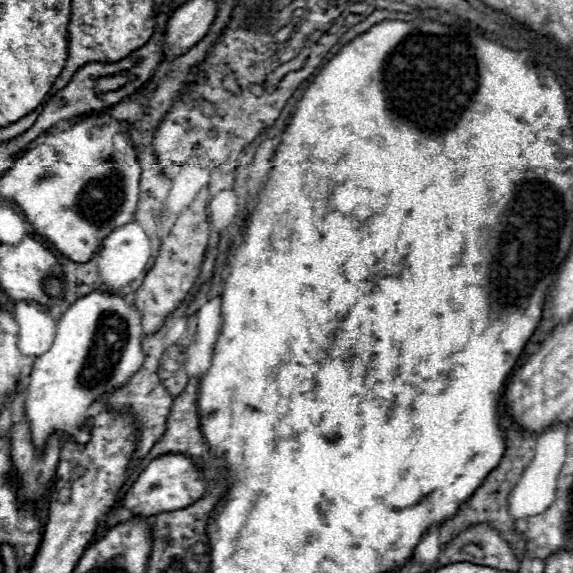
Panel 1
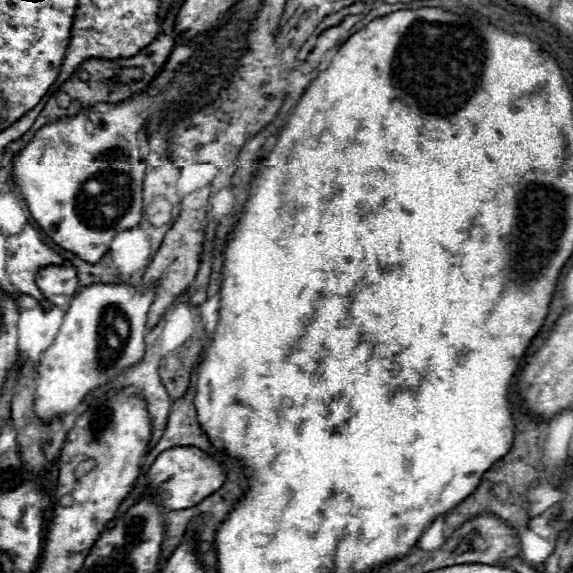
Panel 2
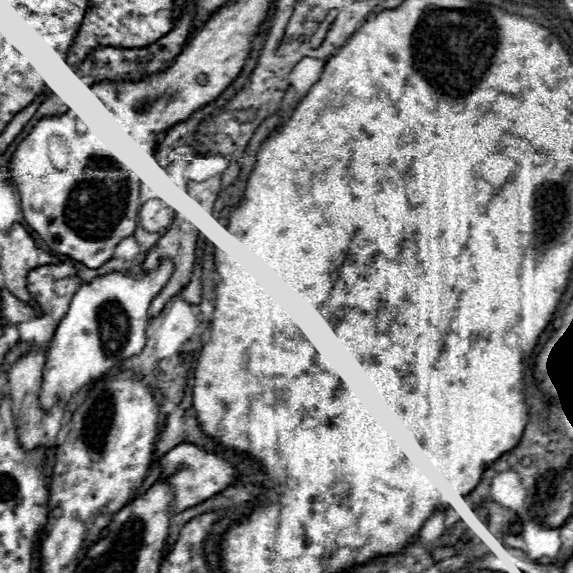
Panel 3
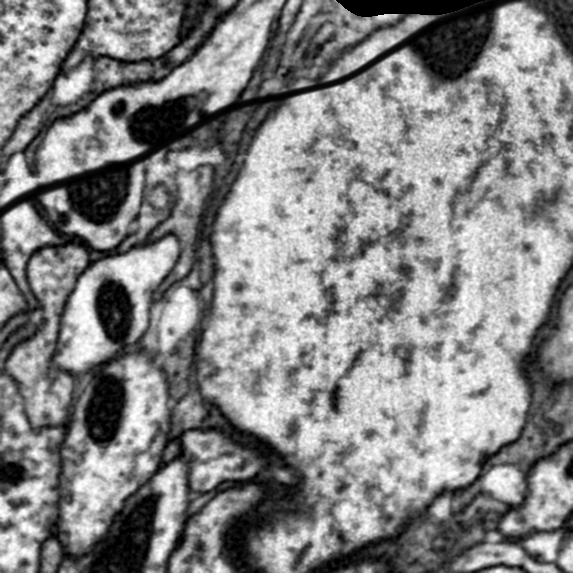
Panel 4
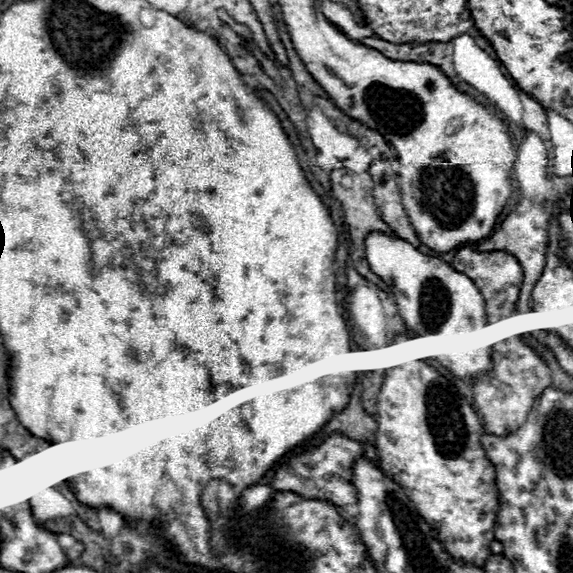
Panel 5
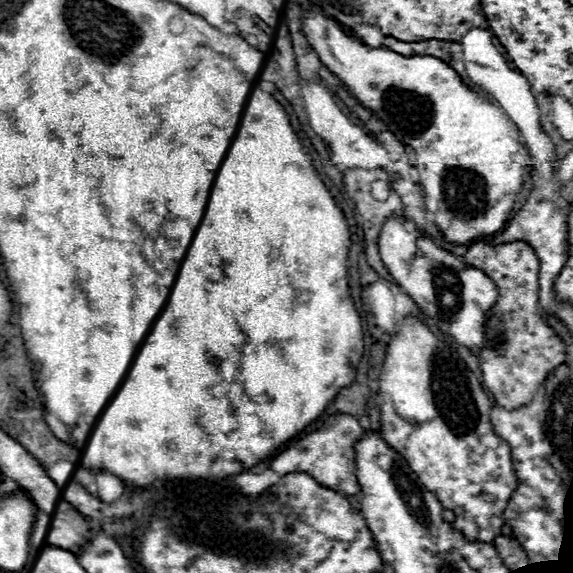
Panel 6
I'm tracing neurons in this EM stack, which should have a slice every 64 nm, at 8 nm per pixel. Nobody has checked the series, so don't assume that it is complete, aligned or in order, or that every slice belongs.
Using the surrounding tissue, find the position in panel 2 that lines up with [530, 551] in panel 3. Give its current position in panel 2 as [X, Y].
[527, 553]

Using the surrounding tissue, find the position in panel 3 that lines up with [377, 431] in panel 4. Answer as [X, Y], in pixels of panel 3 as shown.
[373, 441]

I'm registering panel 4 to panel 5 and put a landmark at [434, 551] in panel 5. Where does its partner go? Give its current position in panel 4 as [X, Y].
[119, 534]

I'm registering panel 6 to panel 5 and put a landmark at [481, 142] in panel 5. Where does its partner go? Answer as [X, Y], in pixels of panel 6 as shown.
[499, 142]

